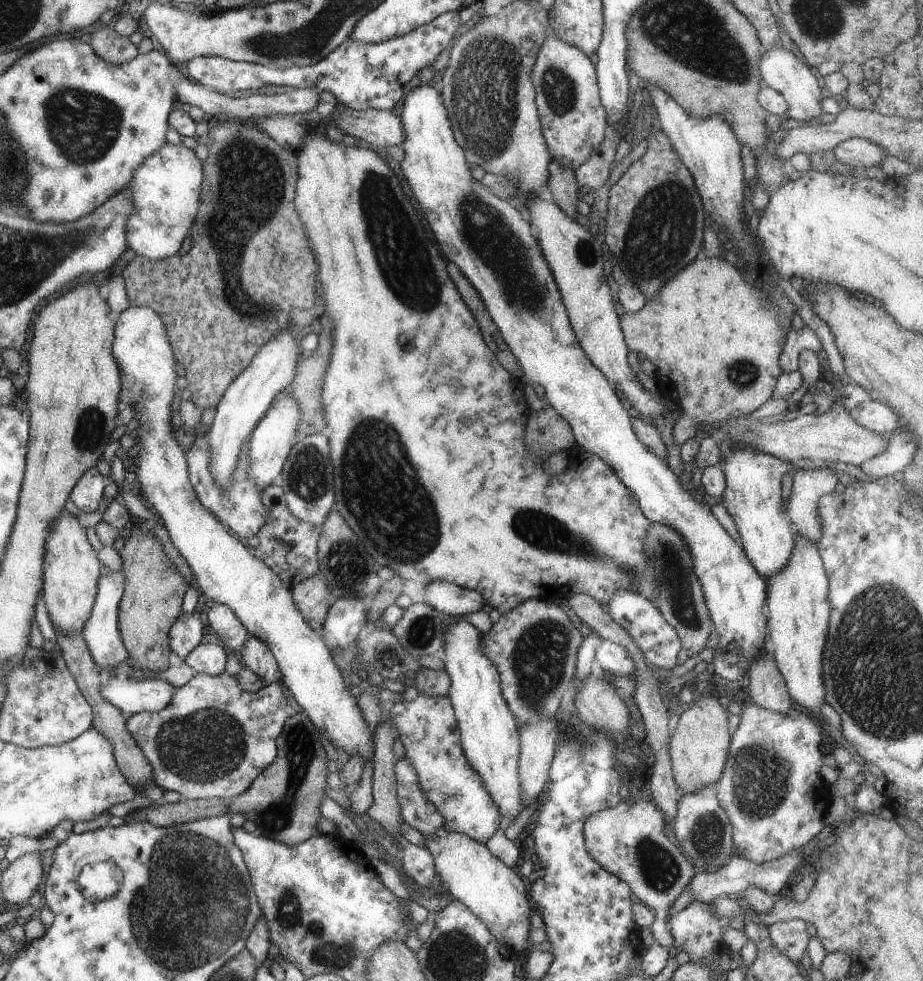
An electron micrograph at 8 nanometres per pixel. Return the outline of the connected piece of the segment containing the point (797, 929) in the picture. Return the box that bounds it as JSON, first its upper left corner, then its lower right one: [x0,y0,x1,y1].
[768,919,811,963]

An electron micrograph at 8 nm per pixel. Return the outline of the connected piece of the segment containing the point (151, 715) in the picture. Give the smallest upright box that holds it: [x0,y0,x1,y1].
[126,672,292,800]

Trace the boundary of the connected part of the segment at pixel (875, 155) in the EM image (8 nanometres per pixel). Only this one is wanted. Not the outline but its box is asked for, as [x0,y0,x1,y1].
[832,138,890,172]

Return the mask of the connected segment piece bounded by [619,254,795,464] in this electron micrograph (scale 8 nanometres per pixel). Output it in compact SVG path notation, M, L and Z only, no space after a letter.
M720 254L694 260L670 278L660 294L646 301L638 312L624 312L619 317L628 350L650 360L660 372L660 378L672 382L674 390L670 396L678 398L676 404L683 410L673 432L676 444L681 445L683 463L693 464L699 452L700 441L694 438L699 431L698 426L746 416L772 398L776 382L786 368L781 354L794 314L794 304L778 290L776 284L764 284L764 290L754 288Z

